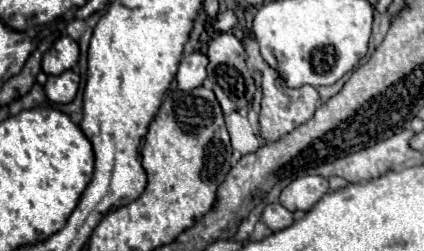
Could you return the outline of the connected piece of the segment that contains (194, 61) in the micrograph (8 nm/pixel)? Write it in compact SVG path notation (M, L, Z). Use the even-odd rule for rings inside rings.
M200 50L184 56L176 72L178 88L192 90L192 88L202 86L202 82L206 80L206 66L208 66L208 56Z

